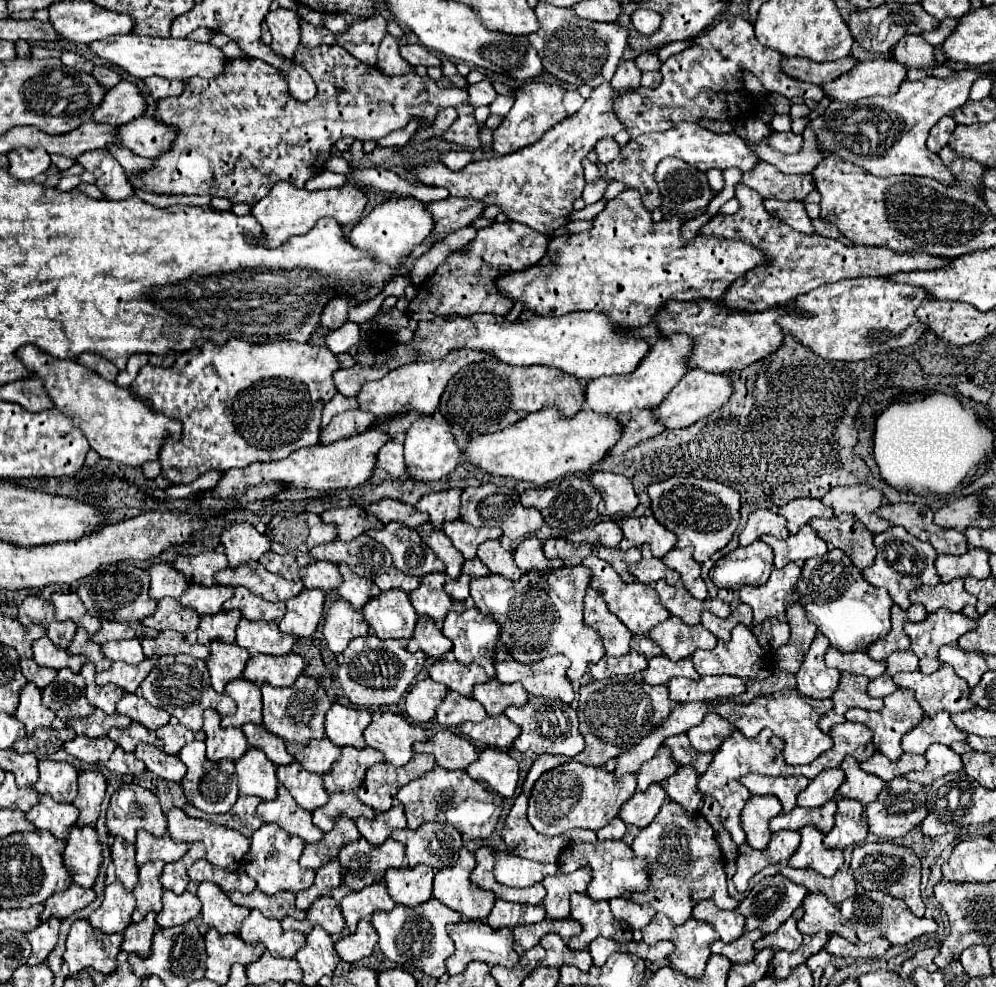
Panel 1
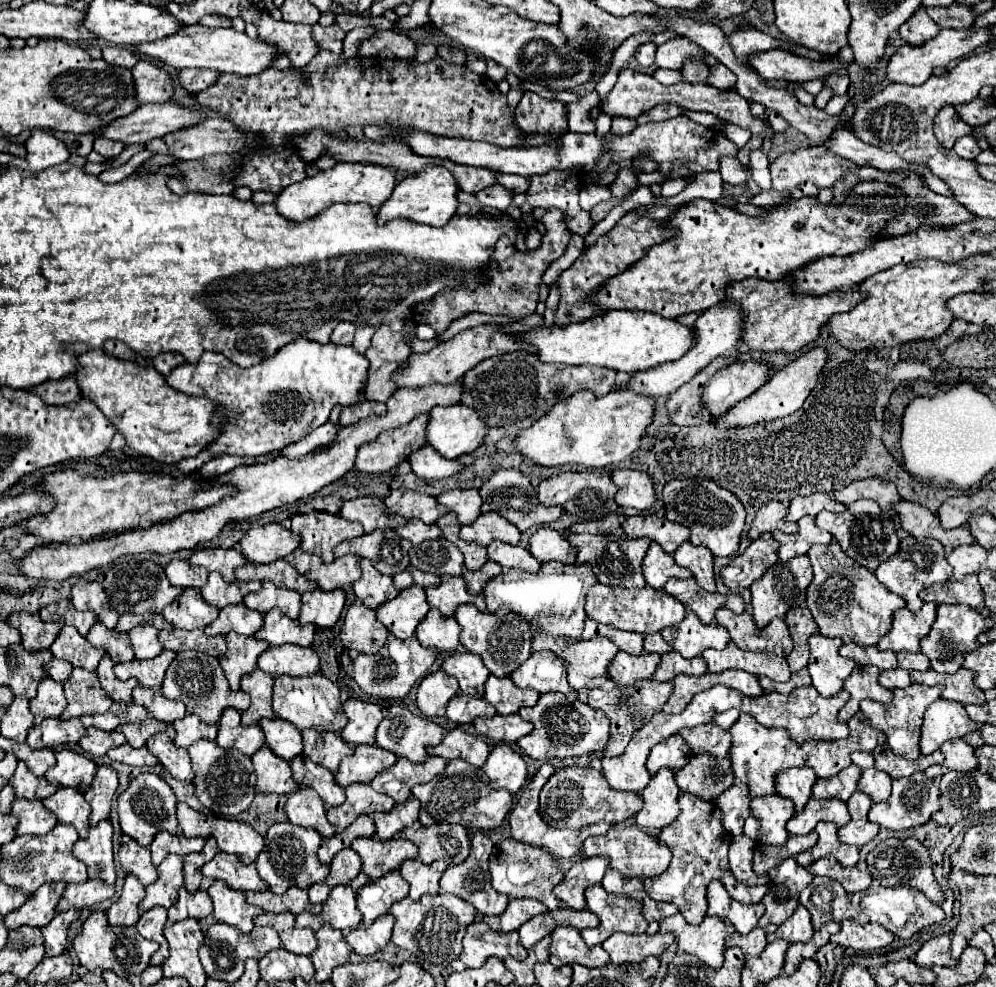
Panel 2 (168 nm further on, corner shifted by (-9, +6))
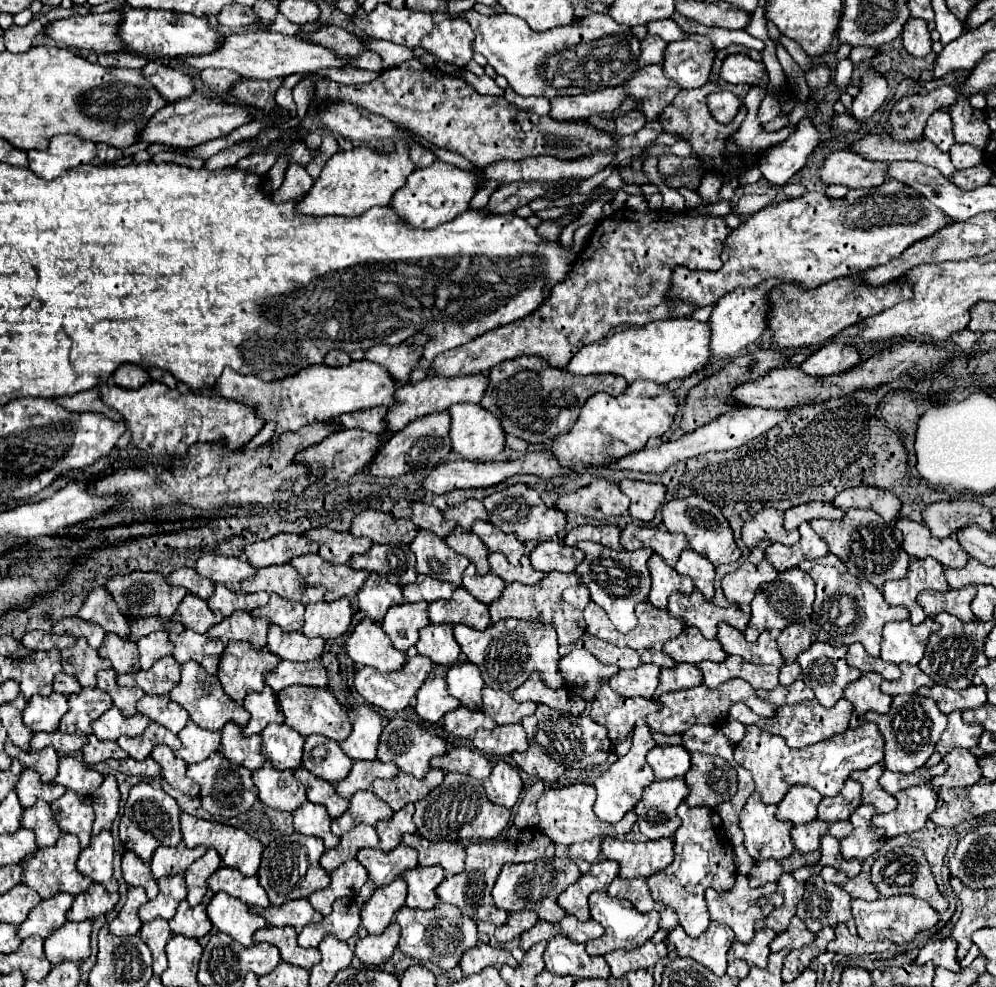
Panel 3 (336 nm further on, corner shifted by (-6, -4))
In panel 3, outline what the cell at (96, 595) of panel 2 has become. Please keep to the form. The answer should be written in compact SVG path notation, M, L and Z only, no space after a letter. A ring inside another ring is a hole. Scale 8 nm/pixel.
M104 588L92 590L86 596L86 600L76 616L82 620L100 624L106 632L114 632L120 638L128 636L128 620L120 614L114 598Z

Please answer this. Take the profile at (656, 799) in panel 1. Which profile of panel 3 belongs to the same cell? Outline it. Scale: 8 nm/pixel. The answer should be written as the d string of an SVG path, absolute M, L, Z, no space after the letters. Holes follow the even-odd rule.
M682 778L676 780L654 780L646 786L634 812L638 814L640 832L650 838L672 838L680 826L676 816L678 804L688 796L688 788Z

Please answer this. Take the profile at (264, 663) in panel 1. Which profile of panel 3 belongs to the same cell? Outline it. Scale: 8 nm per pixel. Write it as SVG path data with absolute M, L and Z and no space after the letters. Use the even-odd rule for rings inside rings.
M282 660L270 674L266 674L266 684L280 692L282 688L288 688L292 684L304 684L304 686L326 686L328 676L320 660L310 662L290 662Z

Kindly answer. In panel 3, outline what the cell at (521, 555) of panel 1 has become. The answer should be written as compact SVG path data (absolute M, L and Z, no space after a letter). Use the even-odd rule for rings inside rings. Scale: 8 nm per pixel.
M558 540L538 542L530 554L530 562L540 572L574 572L576 566L584 560L584 552L570 548Z

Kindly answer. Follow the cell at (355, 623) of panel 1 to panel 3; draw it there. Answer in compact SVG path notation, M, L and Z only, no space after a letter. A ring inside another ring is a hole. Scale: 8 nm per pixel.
M364 618L352 630L346 640L346 652L358 666L374 666L380 672L398 670L406 660L406 654L394 650L380 624L370 618Z

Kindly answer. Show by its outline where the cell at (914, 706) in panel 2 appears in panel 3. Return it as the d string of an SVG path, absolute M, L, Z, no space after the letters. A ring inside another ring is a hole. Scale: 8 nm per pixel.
M902 694L892 700L888 714L866 712L866 722L874 722L880 726L880 734L884 738L884 764L894 772L912 772L926 764L932 756L936 742L940 740L942 730L946 728L946 716L934 706L932 698L924 698L920 694Z

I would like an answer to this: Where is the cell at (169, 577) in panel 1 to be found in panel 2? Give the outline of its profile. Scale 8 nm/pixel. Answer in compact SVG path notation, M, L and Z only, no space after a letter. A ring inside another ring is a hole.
M173 560L167 568L165 574L173 586L181 588L203 588L205 580L209 576L207 568L201 566L191 566L185 560Z

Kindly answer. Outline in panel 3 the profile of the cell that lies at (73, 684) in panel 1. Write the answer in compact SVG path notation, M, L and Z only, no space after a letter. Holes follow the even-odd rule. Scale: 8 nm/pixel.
M82 688L78 694L68 696L68 706L70 710L60 720L58 730L64 734L74 732L90 734L92 732L90 722L104 714L112 706L112 700L98 688Z

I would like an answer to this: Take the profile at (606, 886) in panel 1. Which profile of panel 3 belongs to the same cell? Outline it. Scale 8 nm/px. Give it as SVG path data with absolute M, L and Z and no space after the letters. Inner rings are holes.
M604 838L602 840L602 856L606 860L616 860L620 864L620 878L648 878L662 868L672 864L672 838L648 840L648 842L628 842L620 838Z

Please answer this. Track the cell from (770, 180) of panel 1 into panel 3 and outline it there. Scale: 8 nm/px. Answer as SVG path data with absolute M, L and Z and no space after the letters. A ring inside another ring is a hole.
M838 150L824 160L820 168L820 180L826 186L840 184L850 190L858 190L880 186L884 182L884 172L886 162L864 160L862 156L848 150Z

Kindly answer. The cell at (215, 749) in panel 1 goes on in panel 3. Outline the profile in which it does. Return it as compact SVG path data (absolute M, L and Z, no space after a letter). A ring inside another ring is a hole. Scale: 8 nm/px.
M226 722L222 728L220 752L234 764L240 764L248 770L256 770L266 762L266 756L260 748L260 736L242 736L242 728L234 722Z

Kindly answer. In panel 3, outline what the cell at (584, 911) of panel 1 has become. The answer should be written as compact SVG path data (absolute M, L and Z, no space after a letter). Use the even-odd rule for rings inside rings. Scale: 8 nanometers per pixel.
M592 892L590 894L590 916L600 922L604 926L604 934L596 940L590 940L586 944L586 952L590 956L598 956L598 954L606 954L610 950L634 950L638 946L642 946L646 940L650 940L650 936L658 930L658 912L638 912L630 902L620 900L620 898L612 898L606 892Z

